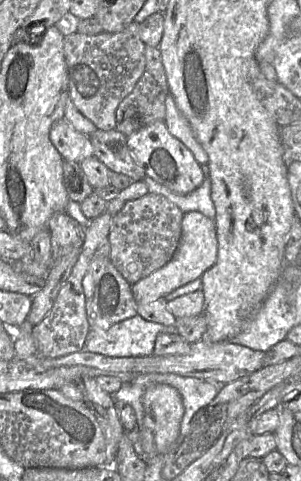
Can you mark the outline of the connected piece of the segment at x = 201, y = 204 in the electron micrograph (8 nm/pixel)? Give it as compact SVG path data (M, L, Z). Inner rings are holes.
M145 176L143 181L146 183L150 193L159 194L165 197L183 213L196 211L212 220L215 219L216 210L211 199L211 181L208 176L206 176L201 186L185 195L179 195L172 192L149 176Z

